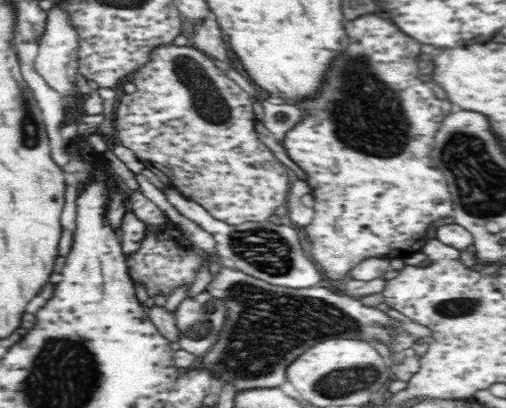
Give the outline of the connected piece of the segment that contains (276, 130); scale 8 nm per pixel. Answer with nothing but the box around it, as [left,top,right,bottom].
[254,94,302,141]

